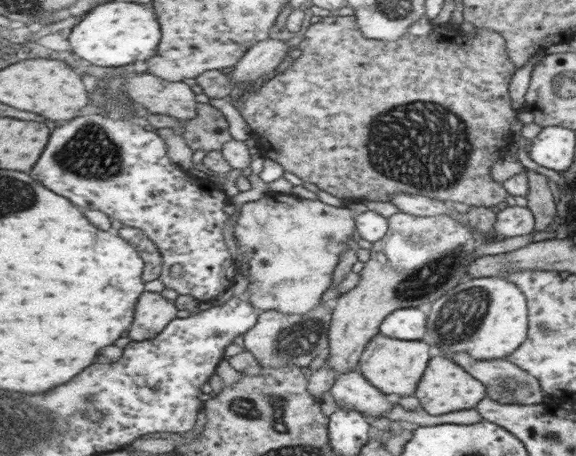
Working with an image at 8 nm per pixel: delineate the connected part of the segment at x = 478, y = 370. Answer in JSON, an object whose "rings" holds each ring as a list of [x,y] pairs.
{"rings":[[[464,352],[452,353],[450,356],[454,364],[460,365],[473,379],[485,385],[486,398],[500,404],[514,404],[517,406],[542,404],[545,394],[540,387],[540,381],[536,380],[534,375],[522,371],[516,364],[509,363],[504,358],[490,361],[474,360],[470,359],[470,355]]]}

